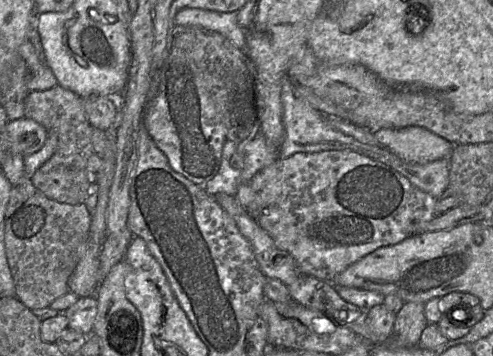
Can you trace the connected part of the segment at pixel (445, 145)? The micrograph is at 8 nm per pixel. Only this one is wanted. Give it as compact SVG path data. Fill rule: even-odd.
M419 126L386 128L374 132L379 144L400 159L424 164L440 159L449 159L454 147L447 140Z

